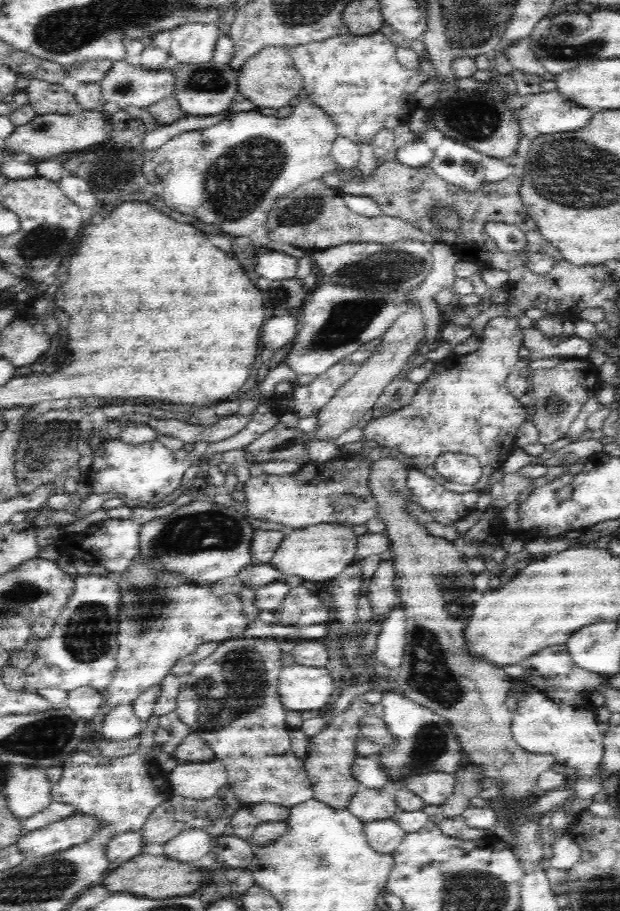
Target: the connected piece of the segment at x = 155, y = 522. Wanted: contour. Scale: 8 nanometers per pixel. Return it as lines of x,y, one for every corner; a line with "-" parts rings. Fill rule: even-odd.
212,494
194,498
170,514
140,524
138,549
133,561
138,565
160,561
170,577
194,581
198,586
210,586
223,578
236,576
242,568
250,565
253,531
242,511
218,505

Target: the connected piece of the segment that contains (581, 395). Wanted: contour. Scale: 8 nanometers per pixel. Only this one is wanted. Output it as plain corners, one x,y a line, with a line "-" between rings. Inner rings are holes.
569,358
556,368
550,370
535,370
532,374
532,392
534,392
534,415
532,422
538,429
538,442
548,446
563,438
570,425
577,423
577,416
584,404
598,390
598,367
591,364
588,358

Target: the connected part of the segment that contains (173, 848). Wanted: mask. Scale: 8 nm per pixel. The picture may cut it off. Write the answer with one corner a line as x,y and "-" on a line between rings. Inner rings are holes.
192,828
178,834
164,845
164,855
178,859
180,862
198,864
200,858
214,849
214,838
204,830

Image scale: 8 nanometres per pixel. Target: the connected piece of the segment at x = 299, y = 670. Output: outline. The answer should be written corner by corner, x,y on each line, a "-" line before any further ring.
295,662
280,671
278,690
281,703
286,710
300,711
305,716
317,714
328,702
338,680
326,667
304,666

